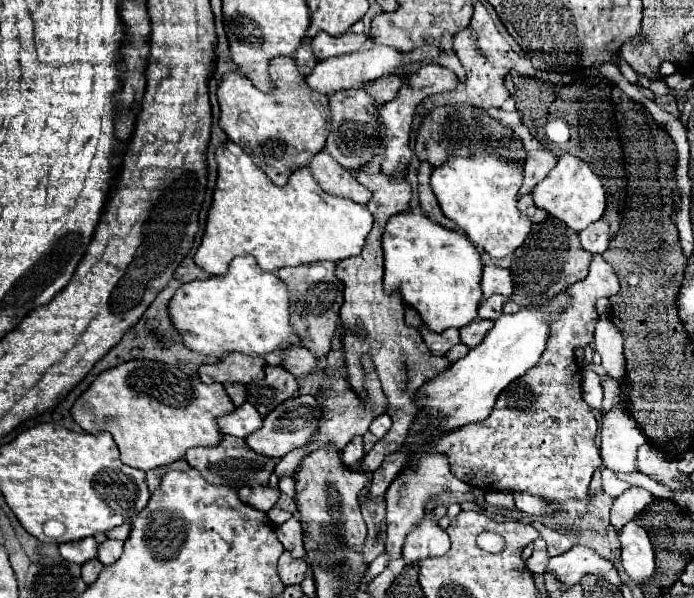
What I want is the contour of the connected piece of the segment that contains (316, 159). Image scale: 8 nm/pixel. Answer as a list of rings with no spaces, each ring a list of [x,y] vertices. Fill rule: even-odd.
[[[326,151],[316,153],[308,161],[306,167],[310,169],[310,173],[314,175],[314,179],[318,181],[318,185],[326,193],[340,195],[340,197],[348,197],[354,203],[362,203],[362,205],[368,203],[370,191],[364,185],[360,185],[350,171],[342,169]]]

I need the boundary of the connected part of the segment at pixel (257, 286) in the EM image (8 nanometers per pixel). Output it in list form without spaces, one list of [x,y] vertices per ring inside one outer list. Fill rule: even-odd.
[[[242,255],[230,263],[226,275],[214,275],[204,281],[196,279],[196,281],[184,283],[170,299],[168,309],[170,309],[170,321],[174,329],[180,333],[182,343],[192,351],[198,351],[204,355],[216,355],[216,357],[222,357],[232,351],[240,351],[246,355],[264,355],[278,347],[292,345],[296,341],[294,329],[290,329],[288,297],[290,297],[290,291],[286,289],[286,285],[282,285],[282,281],[278,281],[274,273],[260,269],[260,265],[252,255]]]

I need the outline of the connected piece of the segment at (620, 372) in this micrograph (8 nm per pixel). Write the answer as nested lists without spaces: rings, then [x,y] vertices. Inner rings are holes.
[[[602,317],[594,333],[594,349],[602,357],[602,367],[612,379],[624,377],[624,353],[622,353],[622,335],[612,325],[610,319]]]

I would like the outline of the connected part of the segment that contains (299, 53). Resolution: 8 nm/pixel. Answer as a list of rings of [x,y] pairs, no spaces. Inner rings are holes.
[[[306,41],[296,49],[294,61],[296,61],[296,65],[298,65],[298,71],[300,71],[304,77],[306,77],[306,75],[316,67],[316,63],[318,63],[318,61],[314,61],[314,53],[310,53],[310,43],[306,43]]]

